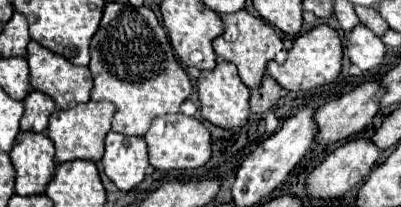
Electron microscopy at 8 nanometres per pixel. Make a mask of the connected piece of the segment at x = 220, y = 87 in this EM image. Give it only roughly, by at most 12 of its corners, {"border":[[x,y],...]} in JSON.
{"border":[[237,67],[201,71],[203,119],[237,129],[249,121],[249,87]]}

